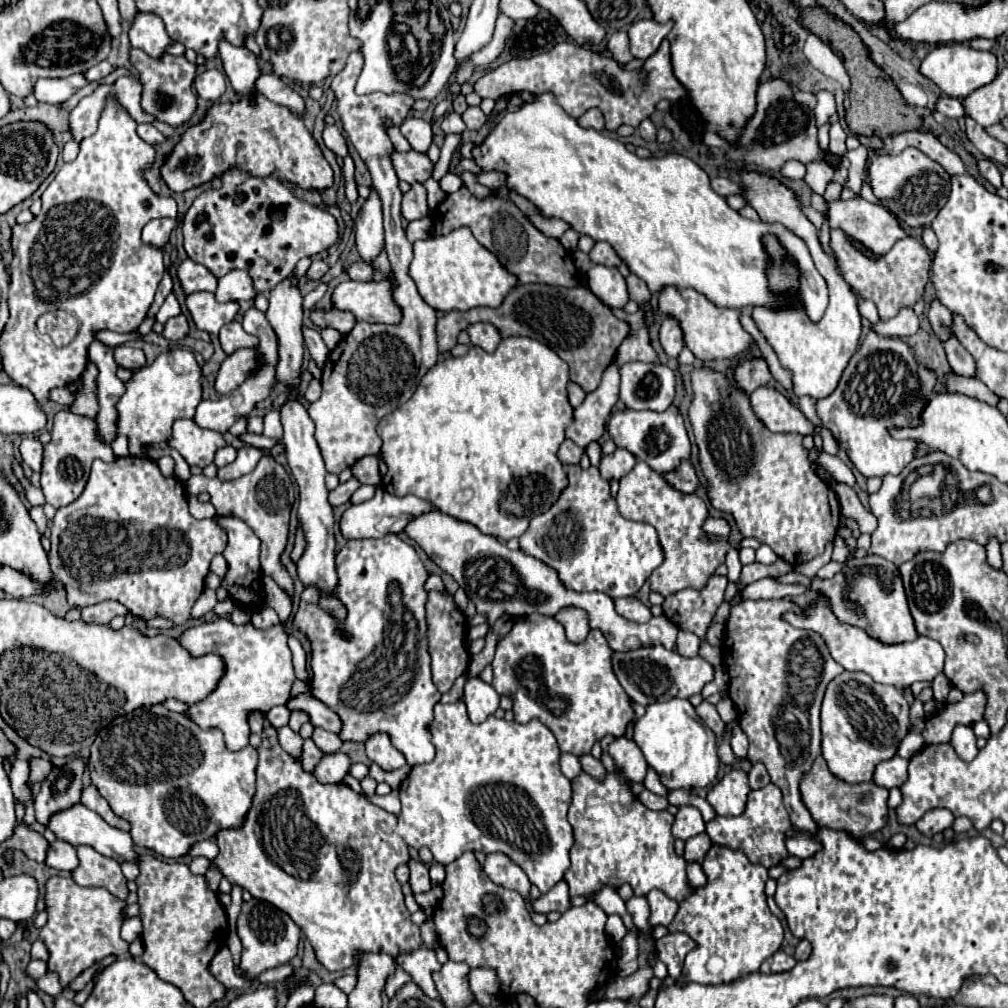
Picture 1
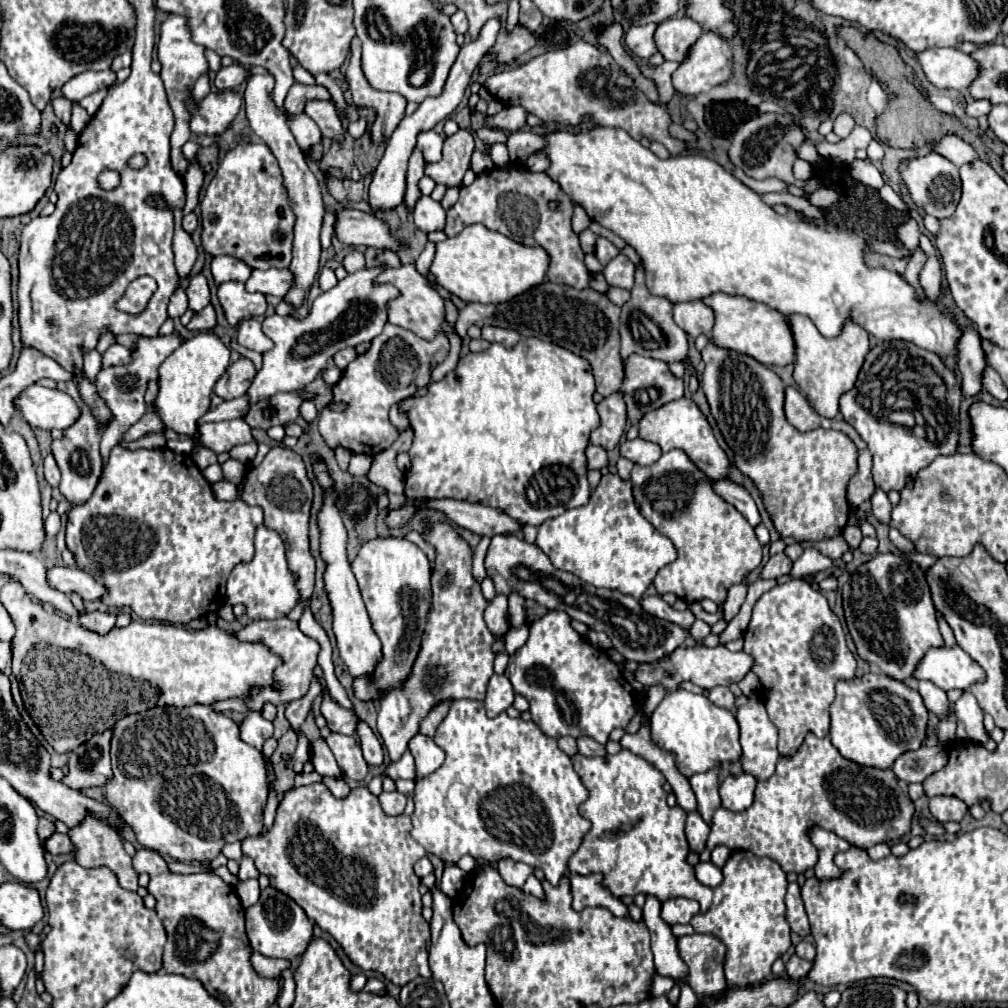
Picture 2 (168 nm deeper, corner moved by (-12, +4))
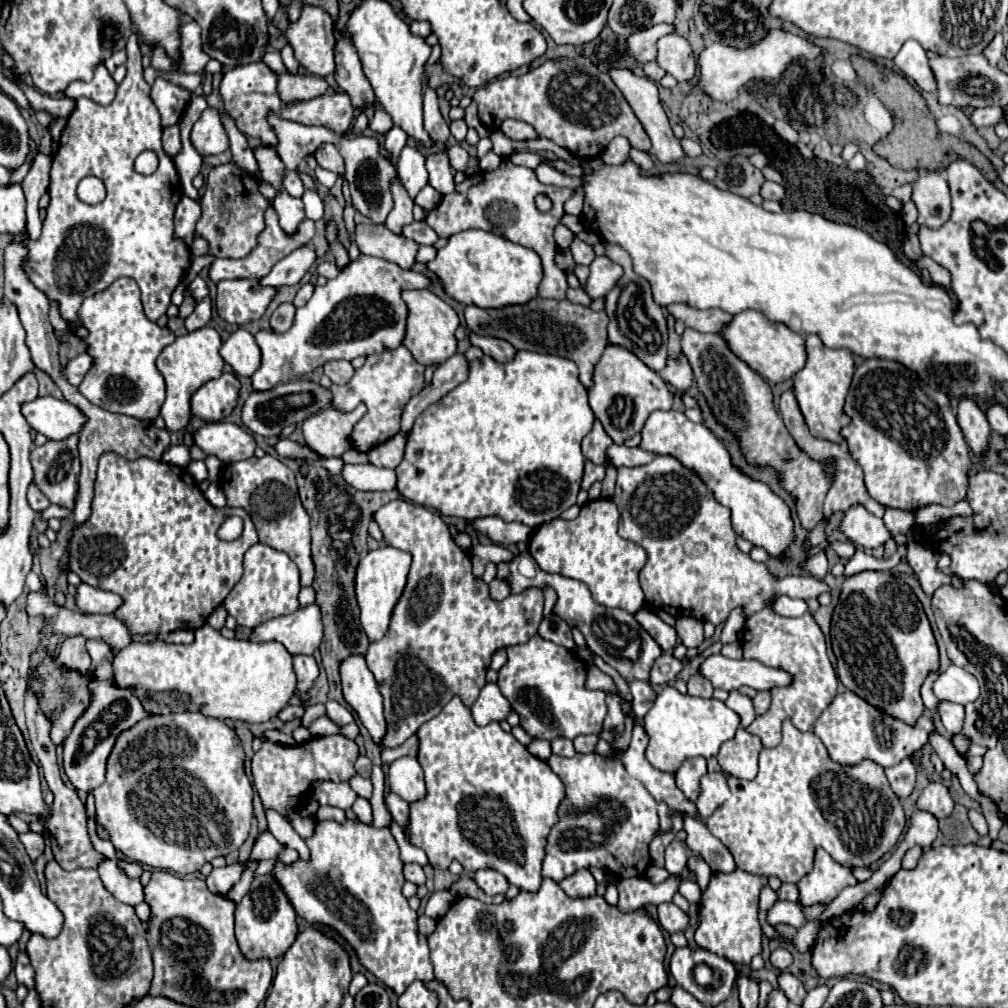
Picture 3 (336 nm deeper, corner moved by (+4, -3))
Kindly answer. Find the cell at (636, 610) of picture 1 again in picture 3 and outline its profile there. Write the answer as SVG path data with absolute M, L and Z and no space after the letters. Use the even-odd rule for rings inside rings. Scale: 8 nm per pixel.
M640 609L634 617L654 637L654 641L662 647L662 651L672 651L676 647L676 643L678 643L676 629L672 625L664 623L656 613Z

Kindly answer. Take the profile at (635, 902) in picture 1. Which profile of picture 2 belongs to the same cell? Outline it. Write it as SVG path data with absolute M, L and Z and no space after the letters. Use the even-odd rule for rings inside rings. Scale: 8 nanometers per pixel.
M646 896L646 904L642 908L644 922L652 936L652 954L654 966L660 976L672 978L676 984L684 984L688 976L688 966L680 960L676 948L676 936L672 934L670 926L660 918L660 900L656 896Z

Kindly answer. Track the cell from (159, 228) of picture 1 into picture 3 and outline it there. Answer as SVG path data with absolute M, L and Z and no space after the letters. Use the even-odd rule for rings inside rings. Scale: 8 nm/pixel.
M182 195L182 199L176 205L176 215L174 215L174 227L176 229L174 229L174 235L176 235L176 239L184 241L186 247L192 245L194 225L200 219L200 213L202 213L200 205L194 199Z

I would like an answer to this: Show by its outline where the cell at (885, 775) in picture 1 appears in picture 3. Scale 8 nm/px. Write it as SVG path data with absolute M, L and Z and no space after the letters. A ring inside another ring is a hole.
M910 757L902 759L898 765L892 765L892 767L886 769L886 777L890 781L892 791L900 799L904 799L914 789L914 783L916 783L916 765L914 765L914 761Z

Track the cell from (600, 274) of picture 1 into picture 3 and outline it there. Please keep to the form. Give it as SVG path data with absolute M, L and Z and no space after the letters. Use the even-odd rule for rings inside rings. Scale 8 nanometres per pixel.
M596 257L590 265L590 277L586 283L586 291L592 299L606 297L620 277L622 277L620 265L612 263L608 257Z

